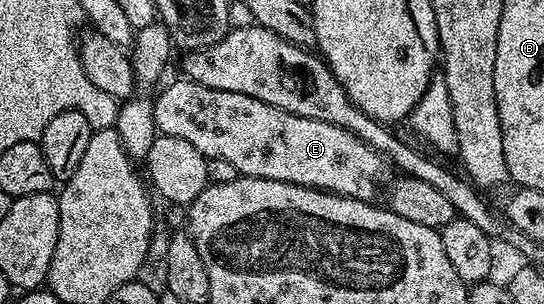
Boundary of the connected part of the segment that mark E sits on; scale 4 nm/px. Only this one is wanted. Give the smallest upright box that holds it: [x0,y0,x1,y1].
[153,80,387,203]

